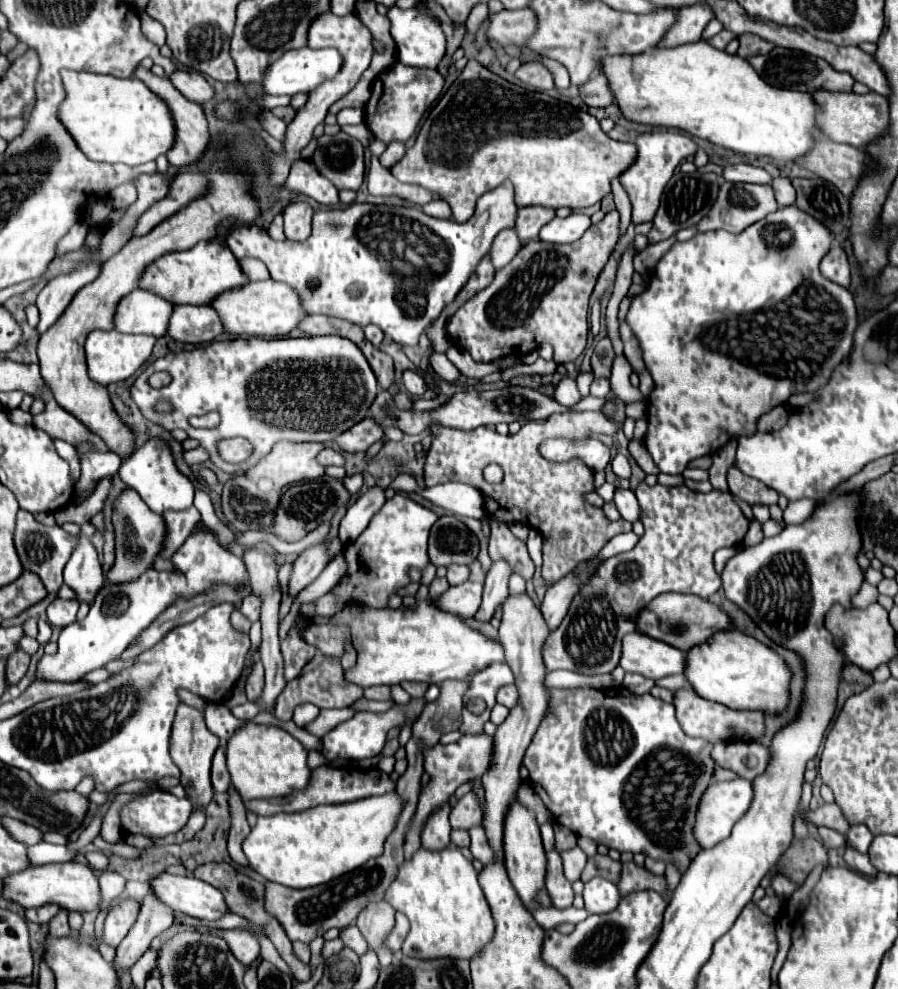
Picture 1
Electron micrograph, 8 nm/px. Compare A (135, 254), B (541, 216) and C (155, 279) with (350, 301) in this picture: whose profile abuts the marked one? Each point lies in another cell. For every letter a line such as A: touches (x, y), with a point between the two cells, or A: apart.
A: touches (244, 223)
B: touches (516, 216)
C: touches (230, 250)

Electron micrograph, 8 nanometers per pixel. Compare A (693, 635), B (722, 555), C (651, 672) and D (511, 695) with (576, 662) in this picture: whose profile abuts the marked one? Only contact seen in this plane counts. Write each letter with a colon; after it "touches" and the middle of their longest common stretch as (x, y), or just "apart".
A: touches (661, 594)
B: touches (716, 551)
C: touches (621, 644)
D: apart

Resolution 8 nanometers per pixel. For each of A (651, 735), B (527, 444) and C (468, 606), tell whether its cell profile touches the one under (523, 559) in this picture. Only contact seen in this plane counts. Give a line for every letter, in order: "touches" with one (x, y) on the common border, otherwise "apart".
A: apart
B: touches (498, 520)
C: apart

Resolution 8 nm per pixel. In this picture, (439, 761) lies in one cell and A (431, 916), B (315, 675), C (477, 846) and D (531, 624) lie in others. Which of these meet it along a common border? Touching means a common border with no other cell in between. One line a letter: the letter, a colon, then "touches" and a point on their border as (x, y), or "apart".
A: touches (413, 854)
B: apart
C: apart
D: touches (492, 759)

